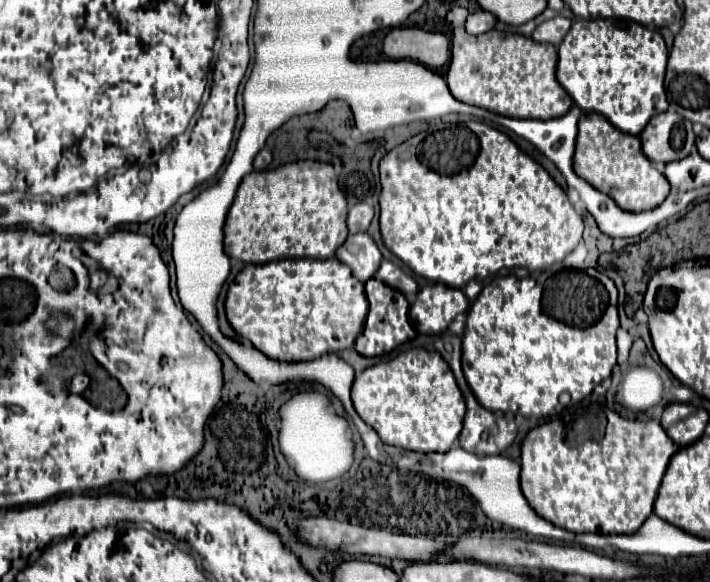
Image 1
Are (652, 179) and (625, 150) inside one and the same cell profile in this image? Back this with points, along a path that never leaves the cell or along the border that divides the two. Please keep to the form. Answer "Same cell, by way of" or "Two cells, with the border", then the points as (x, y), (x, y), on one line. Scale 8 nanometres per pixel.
Same cell, by way of (646, 181), (643, 168)

